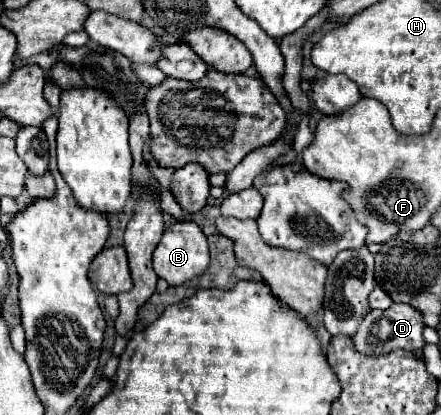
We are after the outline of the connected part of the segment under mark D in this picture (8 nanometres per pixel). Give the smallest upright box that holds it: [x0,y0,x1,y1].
[353,303,425,355]

